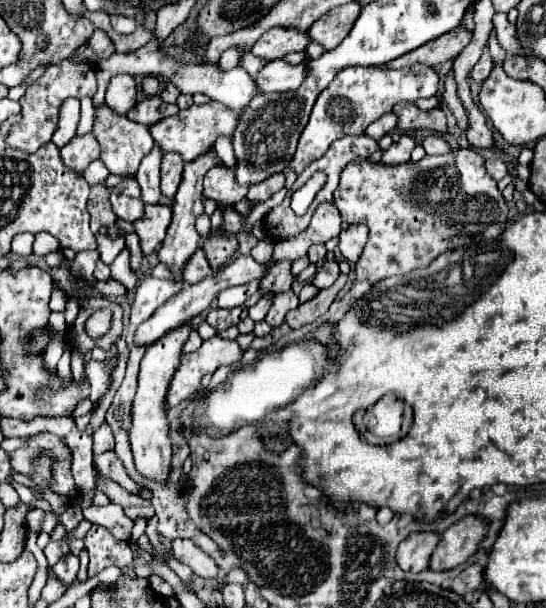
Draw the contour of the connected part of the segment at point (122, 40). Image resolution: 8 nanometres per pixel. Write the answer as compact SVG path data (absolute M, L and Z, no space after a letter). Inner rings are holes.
M138 29L132 35L118 35L110 31L110 39L116 45L116 53L134 53L140 47L144 47L152 37L152 32L146 29Z

